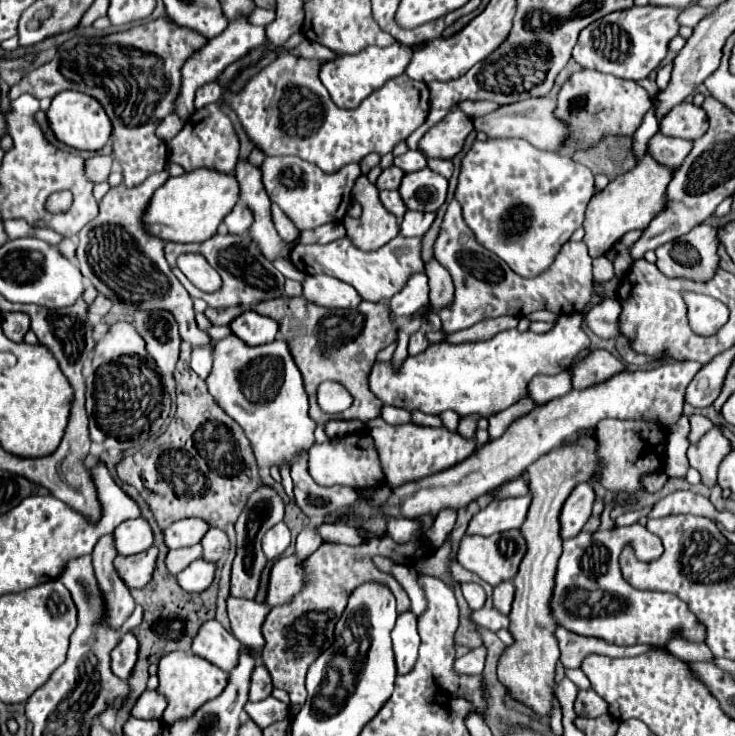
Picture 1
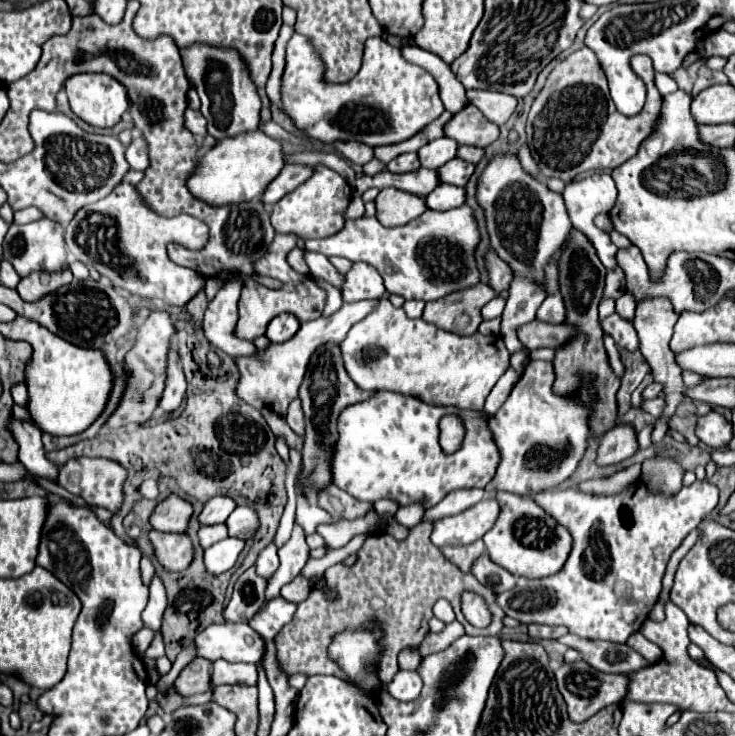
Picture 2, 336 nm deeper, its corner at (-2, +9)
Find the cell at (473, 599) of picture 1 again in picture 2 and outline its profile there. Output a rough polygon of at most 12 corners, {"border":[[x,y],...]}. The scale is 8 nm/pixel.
{"border":[[711,482],[551,490],[563,572],[497,596],[523,624],[627,642],[671,554],[717,506]]}

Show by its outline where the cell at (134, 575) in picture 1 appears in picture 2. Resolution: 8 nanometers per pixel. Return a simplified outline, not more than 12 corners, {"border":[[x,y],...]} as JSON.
{"border":[[151,530],[157,560],[181,572],[193,560],[187,534]]}

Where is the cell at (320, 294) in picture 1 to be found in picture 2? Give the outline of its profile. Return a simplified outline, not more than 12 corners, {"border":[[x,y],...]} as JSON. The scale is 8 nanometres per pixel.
{"border":[[367,262],[345,274],[343,302],[385,294],[383,278]]}

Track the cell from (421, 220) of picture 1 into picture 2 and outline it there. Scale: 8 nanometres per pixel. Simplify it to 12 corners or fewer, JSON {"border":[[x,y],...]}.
{"border":[[439,184],[429,196],[431,210],[465,204],[465,188]]}

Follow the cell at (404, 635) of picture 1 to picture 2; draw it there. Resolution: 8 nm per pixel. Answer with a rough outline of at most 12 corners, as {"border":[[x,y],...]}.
{"border":[[399,670],[389,694],[399,702],[413,702],[421,692],[417,672]]}

